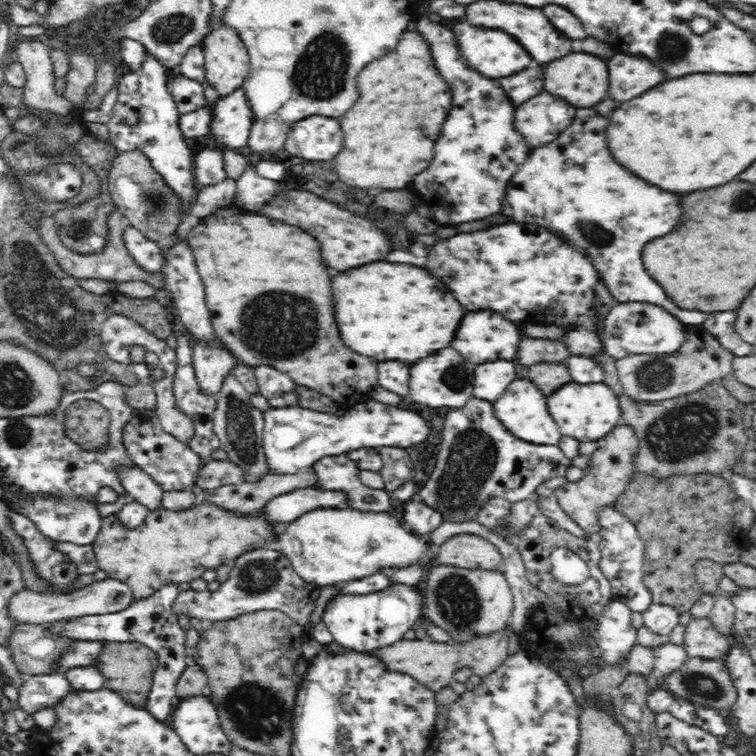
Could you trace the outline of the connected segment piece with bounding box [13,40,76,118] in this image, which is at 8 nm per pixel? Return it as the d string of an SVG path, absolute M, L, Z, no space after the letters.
M22 41L13 53L23 67L26 83L23 85L22 116L48 111L62 118L75 114L75 107L54 90L55 79L49 48L40 41Z

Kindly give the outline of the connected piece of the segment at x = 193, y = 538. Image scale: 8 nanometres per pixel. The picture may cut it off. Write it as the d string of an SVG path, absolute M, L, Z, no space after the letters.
M210 503L194 505L190 510L174 512L164 508L150 511L142 524L130 528L117 514L102 517L100 531L91 545L98 569L106 573L107 578L125 582L131 590L132 602L140 602L166 584L168 581L191 582L203 576L206 569L216 569L223 563L235 561L248 549L265 545L277 532L262 521L262 517L238 517Z

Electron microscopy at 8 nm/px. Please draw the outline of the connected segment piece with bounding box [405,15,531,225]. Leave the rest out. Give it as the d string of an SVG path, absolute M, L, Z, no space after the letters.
M427 15L418 18L412 28L426 40L432 62L452 92L452 108L435 138L432 160L410 178L405 190L432 210L433 220L440 225L497 218L510 176L531 153L514 132L514 106L492 80L474 76L458 60L450 30L430 22Z

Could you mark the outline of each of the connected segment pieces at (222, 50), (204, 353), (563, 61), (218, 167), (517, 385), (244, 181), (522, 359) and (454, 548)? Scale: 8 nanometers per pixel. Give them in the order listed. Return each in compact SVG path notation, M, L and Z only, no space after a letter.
M222 23L211 30L203 39L204 55L206 60L206 73L208 83L216 87L222 97L231 94L242 87L252 68L250 56L241 37L241 33L232 24Z
M199 344L191 349L199 394L206 395L206 398L216 398L226 376L226 370L232 364L228 355L230 352L226 348L221 351L210 350L210 347L199 347Z
M570 52L558 60L552 60L544 64L542 72L544 72L542 80L544 92L558 96L576 108L590 108L598 104L606 92L606 64L600 58L584 52Z
M209 146L193 154L193 167L193 176L200 184L216 184L227 176L223 151Z
M514 380L510 388L506 387L502 396L492 404L492 408L496 418L514 438L535 445L560 444L563 434L550 416L546 406L546 394L538 390L530 380Z
M248 163L244 172L236 179L236 196L233 204L253 213L281 188L285 188L283 183L260 176L254 166Z
M522 337L518 342L514 360L520 366L532 366L536 362L565 360L566 347L559 341Z
M460 534L448 538L439 547L434 563L456 565L461 568L497 569L502 562L494 544L474 534Z

